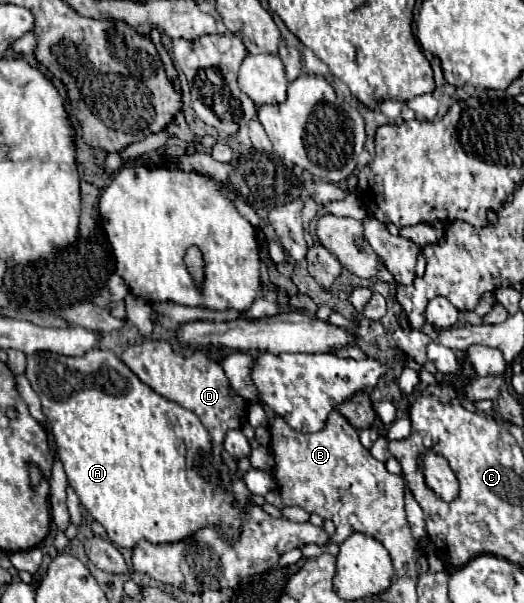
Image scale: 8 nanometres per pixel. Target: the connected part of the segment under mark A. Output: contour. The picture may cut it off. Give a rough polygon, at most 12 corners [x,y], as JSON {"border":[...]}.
{"border":[[113,350],[27,356],[115,546],[239,532],[201,420]]}

